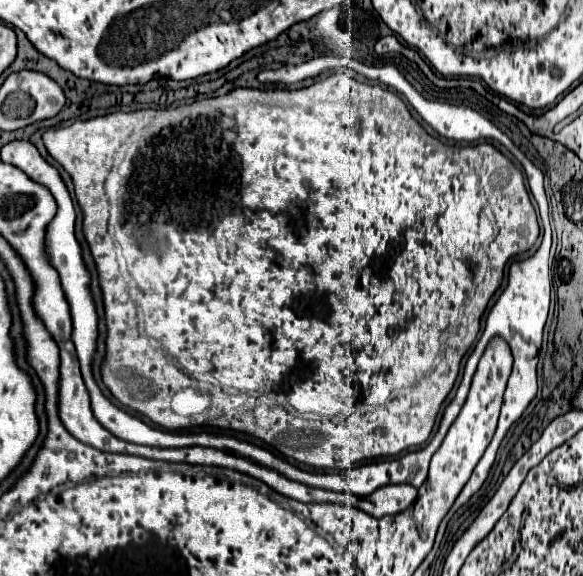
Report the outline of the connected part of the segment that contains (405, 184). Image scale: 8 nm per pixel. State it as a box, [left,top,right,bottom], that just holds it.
[43,69,539,470]

